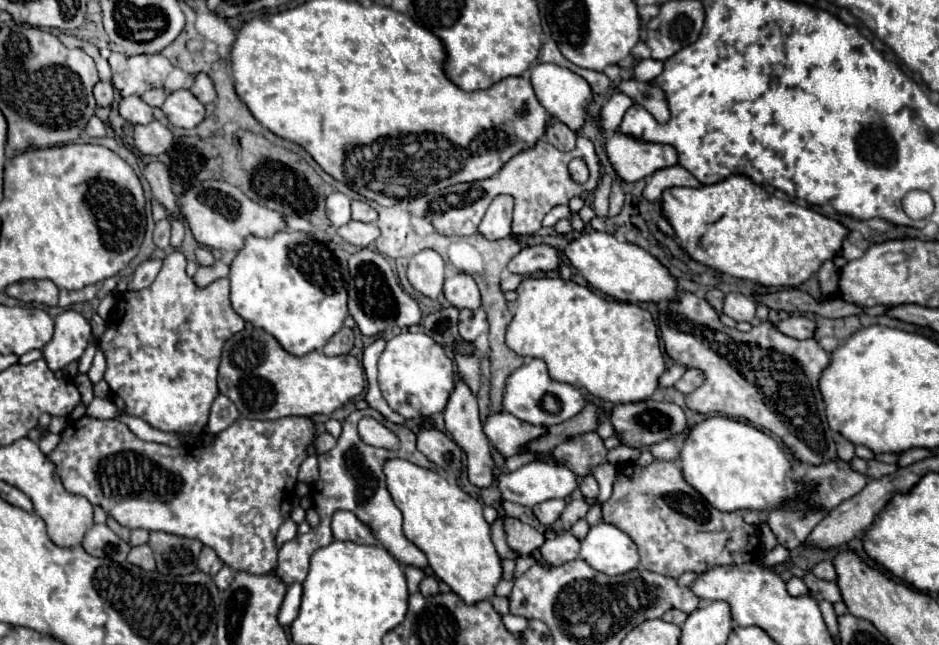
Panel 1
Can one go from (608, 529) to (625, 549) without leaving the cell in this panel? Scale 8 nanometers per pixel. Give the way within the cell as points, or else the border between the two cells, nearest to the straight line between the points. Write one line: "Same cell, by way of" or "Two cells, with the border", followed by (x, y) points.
Same cell, by way of (614, 540)

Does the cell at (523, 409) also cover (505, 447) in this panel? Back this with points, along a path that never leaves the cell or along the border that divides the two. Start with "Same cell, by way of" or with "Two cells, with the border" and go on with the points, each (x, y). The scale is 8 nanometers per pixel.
Two cells, with the border (502, 411), (509, 412), (509, 414), (516, 416), (523, 422), (528, 422), (535, 426), (548, 427)

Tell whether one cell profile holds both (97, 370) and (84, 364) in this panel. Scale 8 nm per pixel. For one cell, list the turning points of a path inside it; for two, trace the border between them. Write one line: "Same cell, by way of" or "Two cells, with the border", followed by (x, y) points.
Two cells, with the border (87, 374), (87, 372), (89, 372), (89, 370), (91, 369), (91, 364), (93, 363), (93, 358), (96, 354), (96, 349), (98, 347)

